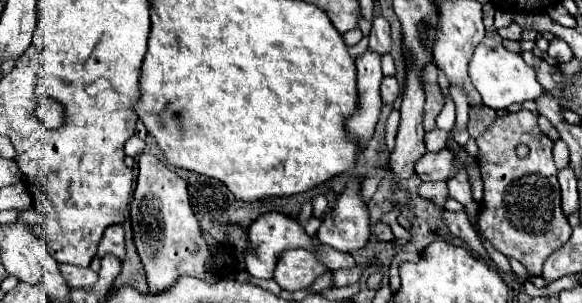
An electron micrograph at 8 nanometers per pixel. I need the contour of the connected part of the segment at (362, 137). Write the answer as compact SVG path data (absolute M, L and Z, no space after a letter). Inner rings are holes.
M367 49L363 55L357 57L357 85L359 85L359 109L357 113L347 121L347 131L351 131L351 137L355 141L361 141L363 145L369 143L379 111L381 111L381 85L383 73L381 73L381 57L379 53Z

